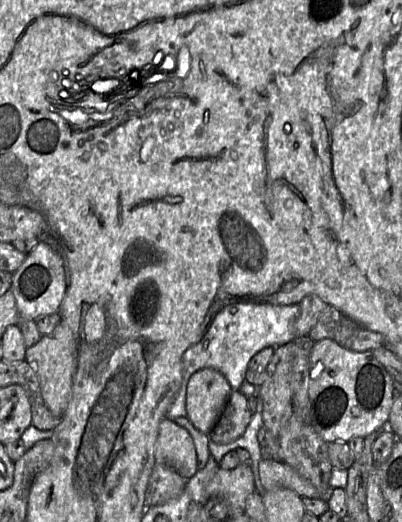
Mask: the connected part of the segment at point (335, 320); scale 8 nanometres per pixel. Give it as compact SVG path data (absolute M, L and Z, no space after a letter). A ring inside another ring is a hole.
M328 305L309 332L309 337L317 342L332 339L342 347L355 351L372 351L385 346L381 334L354 322L334 306Z

